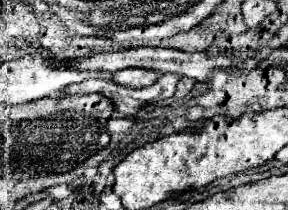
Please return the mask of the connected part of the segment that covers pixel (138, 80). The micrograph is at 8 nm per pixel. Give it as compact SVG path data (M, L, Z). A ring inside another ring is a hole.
M126 68L122 72L116 74L116 82L122 86L130 86L130 88L144 88L154 84L160 78L158 72L154 70L144 70L144 68Z

